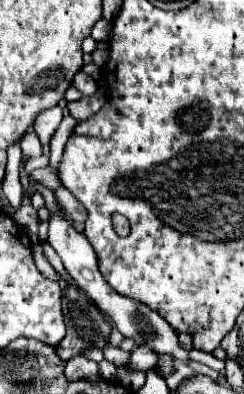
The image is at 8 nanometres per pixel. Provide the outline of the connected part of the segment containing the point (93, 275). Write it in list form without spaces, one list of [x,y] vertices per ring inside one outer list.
[[[51,212],[49,214],[49,236],[47,236],[47,242],[55,248],[55,252],[59,254],[59,258],[63,260],[65,268],[69,270],[69,274],[75,278],[75,282],[97,302],[97,306],[107,312],[117,330],[123,334],[123,336],[129,336],[135,340],[137,346],[147,346],[155,352],[167,352],[167,354],[173,354],[177,360],[181,360],[183,364],[189,364],[189,354],[179,346],[179,340],[177,340],[177,332],[155,312],[155,310],[149,310],[145,304],[139,304],[135,300],[129,300],[121,294],[117,294],[107,282],[105,278],[101,276],[99,268],[97,268],[97,256],[89,244],[89,240],[85,238],[85,234],[77,232],[71,222],[67,222],[59,212]]]

